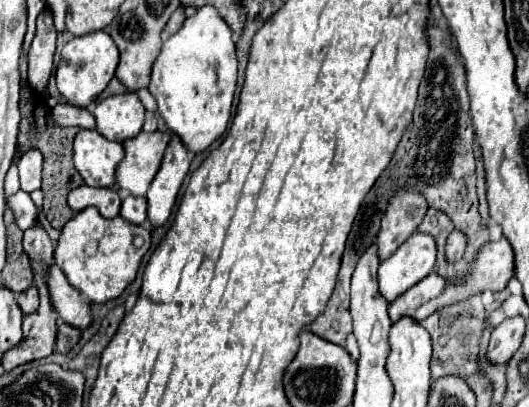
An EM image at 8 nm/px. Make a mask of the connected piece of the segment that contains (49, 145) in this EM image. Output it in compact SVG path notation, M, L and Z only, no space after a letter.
M21 55L21 129L19 129L19 159L25 151L29 149L39 149L43 153L43 195L45 195L45 205L43 205L43 213L47 217L47 221L51 223L51 227L61 229L75 213L71 211L71 207L67 205L67 195L71 189L81 187L83 179L77 173L75 165L73 165L73 139L77 135L77 127L65 129L59 127L49 111L49 105L45 99L35 99L35 91L29 89L27 85L27 55Z

